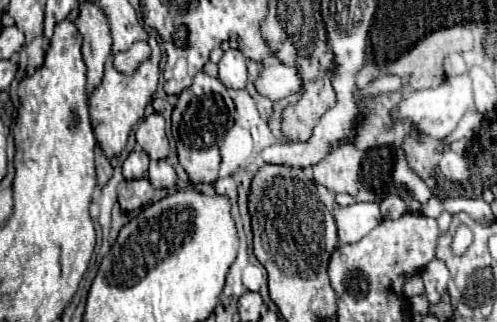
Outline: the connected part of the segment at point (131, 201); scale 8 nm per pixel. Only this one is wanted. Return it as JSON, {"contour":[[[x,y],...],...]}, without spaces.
{"contour":[[[147,177],[141,179],[123,179],[119,183],[119,205],[123,211],[133,211],[133,209],[141,209],[145,205],[151,203],[153,199],[153,187],[149,183]]]}

